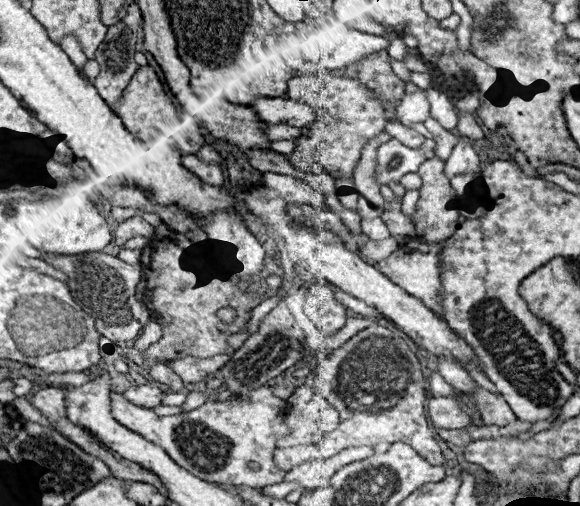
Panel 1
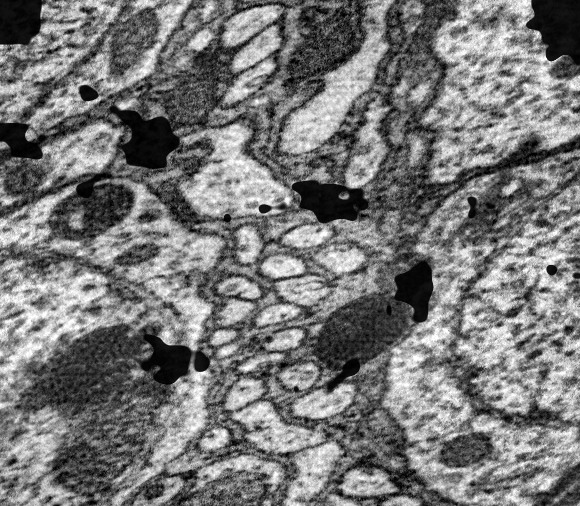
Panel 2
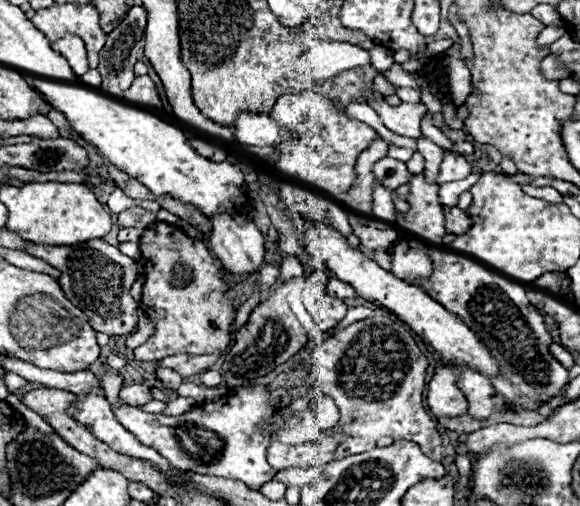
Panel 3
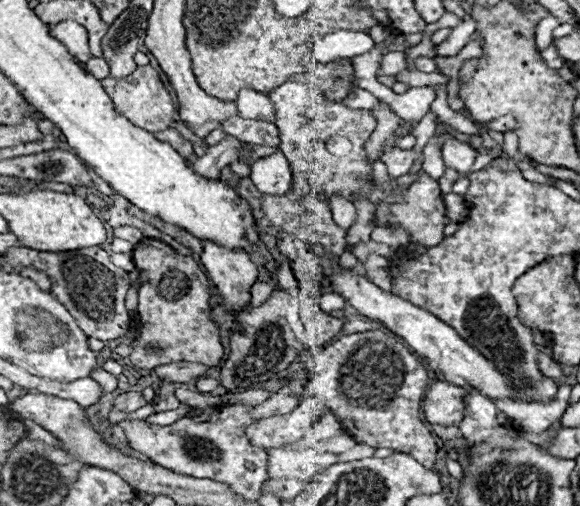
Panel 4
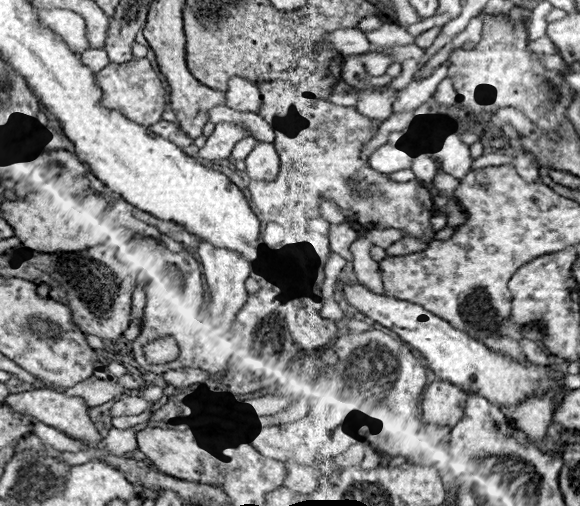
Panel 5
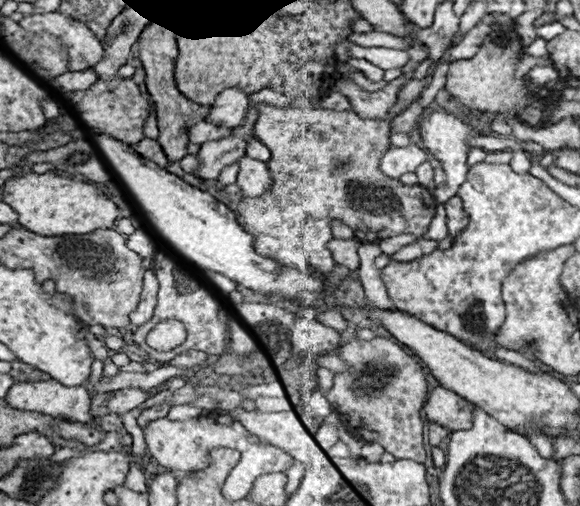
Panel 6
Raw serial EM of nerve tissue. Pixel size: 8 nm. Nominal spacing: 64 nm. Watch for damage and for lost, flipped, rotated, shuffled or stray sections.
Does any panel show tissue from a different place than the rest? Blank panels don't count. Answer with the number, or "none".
2

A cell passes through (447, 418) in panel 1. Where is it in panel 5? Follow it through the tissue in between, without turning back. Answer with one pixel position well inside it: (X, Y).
(443, 403)

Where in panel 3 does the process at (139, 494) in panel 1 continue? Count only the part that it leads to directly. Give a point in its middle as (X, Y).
(148, 496)

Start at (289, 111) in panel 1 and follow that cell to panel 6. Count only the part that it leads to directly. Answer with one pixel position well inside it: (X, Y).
(229, 107)

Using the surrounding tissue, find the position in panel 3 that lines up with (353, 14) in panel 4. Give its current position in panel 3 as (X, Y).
(349, 25)

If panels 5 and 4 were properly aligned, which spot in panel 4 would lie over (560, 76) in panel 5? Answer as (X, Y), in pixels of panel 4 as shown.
(563, 86)

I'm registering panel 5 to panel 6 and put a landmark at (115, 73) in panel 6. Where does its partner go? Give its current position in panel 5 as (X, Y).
(126, 53)

